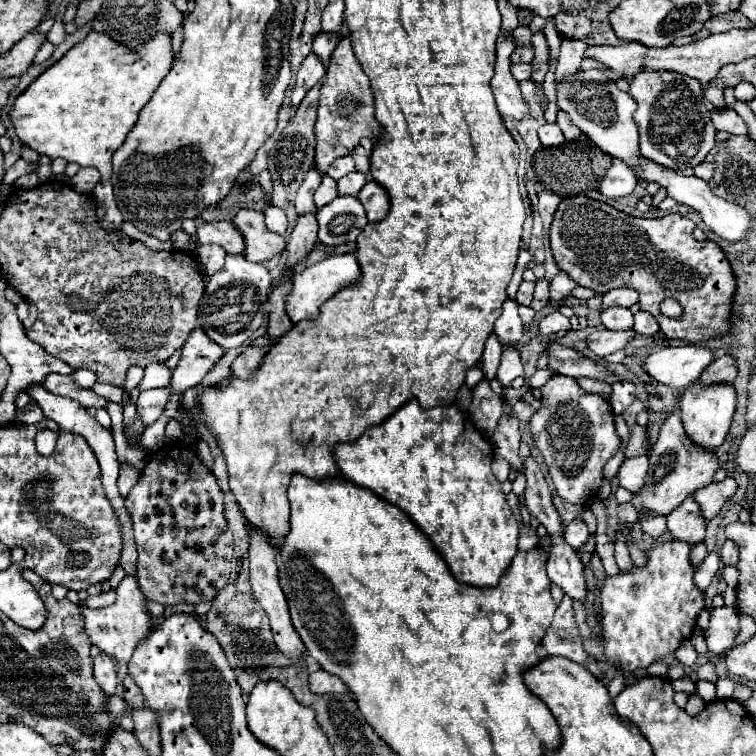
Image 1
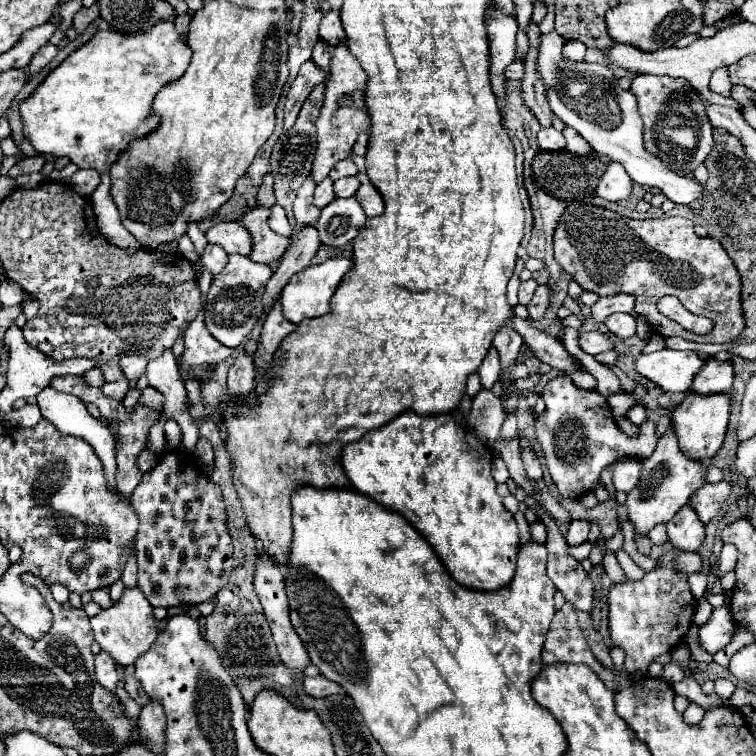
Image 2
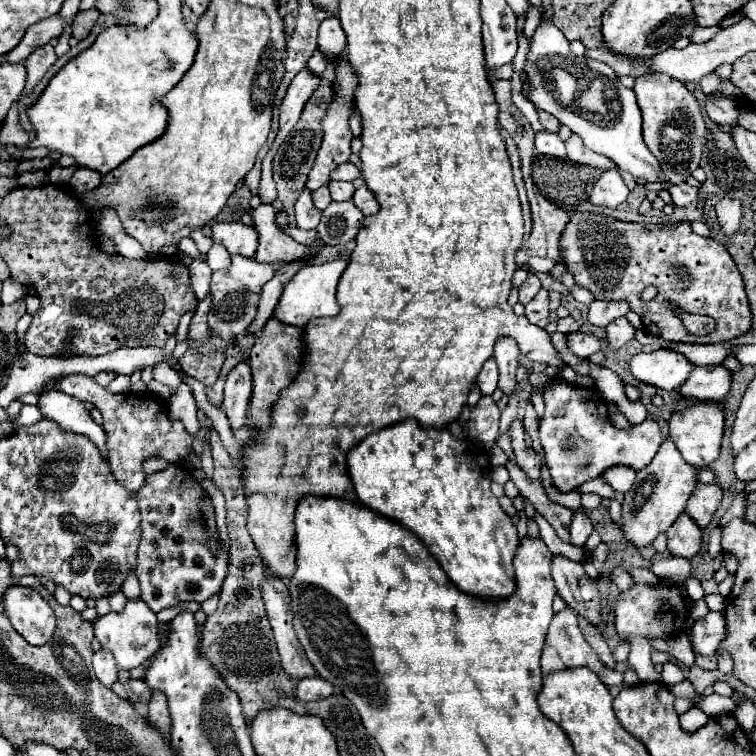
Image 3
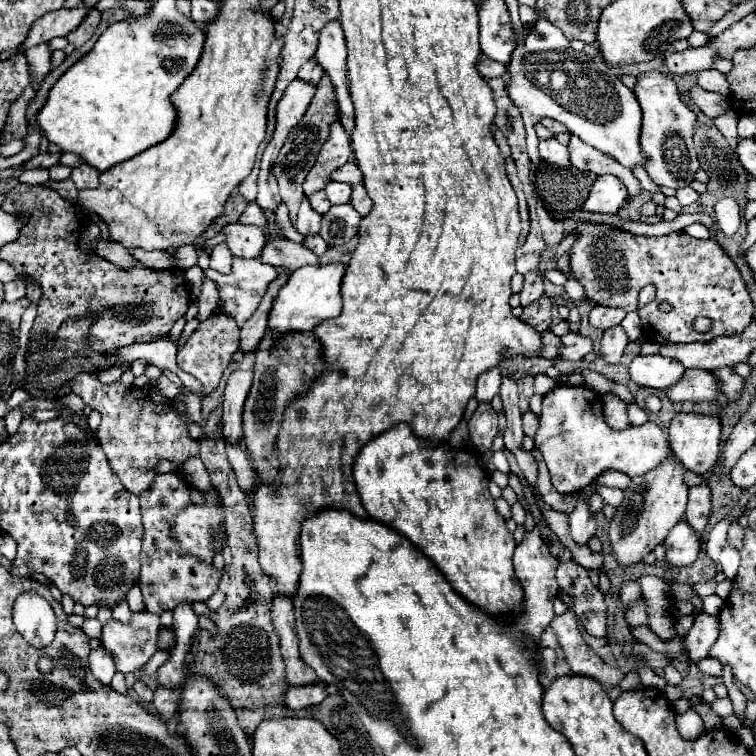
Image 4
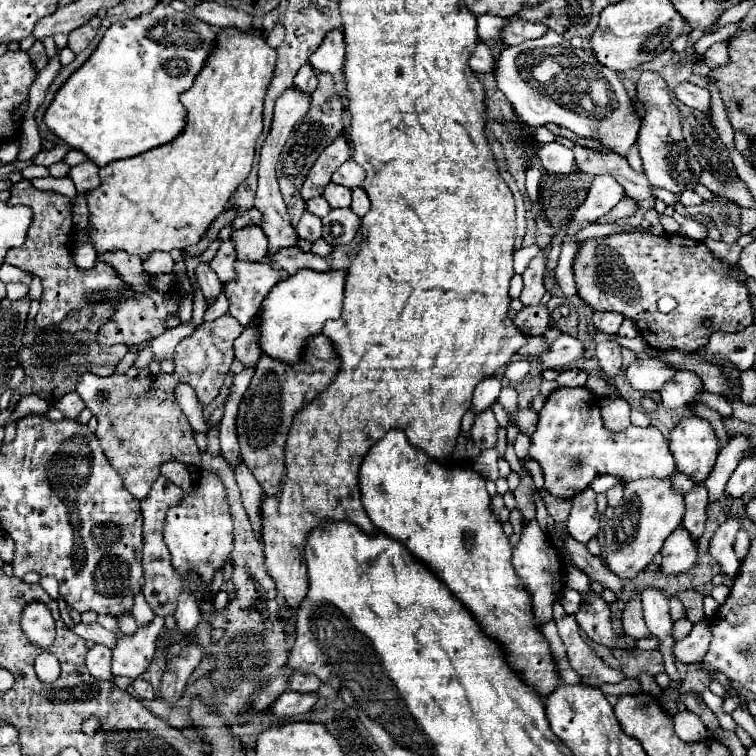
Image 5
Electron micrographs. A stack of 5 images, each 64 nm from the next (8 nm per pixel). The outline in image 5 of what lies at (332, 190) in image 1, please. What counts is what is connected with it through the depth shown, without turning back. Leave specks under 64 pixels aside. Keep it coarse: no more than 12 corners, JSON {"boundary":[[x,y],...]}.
{"boundary":[[324,196],[306,202],[306,210],[318,218],[330,212]]}

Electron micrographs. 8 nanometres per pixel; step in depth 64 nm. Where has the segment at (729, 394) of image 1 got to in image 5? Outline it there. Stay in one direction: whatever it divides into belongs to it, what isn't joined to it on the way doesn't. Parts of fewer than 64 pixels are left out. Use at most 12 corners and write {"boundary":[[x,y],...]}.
{"boundary":[[684,418],[670,432],[676,470],[704,482],[718,456],[708,420]]}

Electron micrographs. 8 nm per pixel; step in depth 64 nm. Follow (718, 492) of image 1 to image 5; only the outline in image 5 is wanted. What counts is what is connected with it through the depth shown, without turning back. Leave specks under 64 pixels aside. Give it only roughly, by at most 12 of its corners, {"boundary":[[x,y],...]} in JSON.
{"boundary":[[702,484],[686,496],[682,526],[700,538],[706,522],[708,492]]}

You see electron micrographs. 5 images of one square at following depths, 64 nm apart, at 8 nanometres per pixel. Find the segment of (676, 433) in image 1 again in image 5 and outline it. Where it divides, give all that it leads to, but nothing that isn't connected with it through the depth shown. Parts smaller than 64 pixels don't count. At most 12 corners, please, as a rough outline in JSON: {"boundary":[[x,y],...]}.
{"boundary":[[642,478],[604,528],[604,564],[622,580],[648,568],[680,526],[670,478]]}

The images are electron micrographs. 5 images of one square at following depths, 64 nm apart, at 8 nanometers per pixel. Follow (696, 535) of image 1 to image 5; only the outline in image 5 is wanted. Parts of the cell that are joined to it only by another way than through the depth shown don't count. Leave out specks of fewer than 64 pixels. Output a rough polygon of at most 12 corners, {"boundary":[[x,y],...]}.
{"boundary":[[676,528],[662,546],[664,574],[696,562],[696,542]]}

